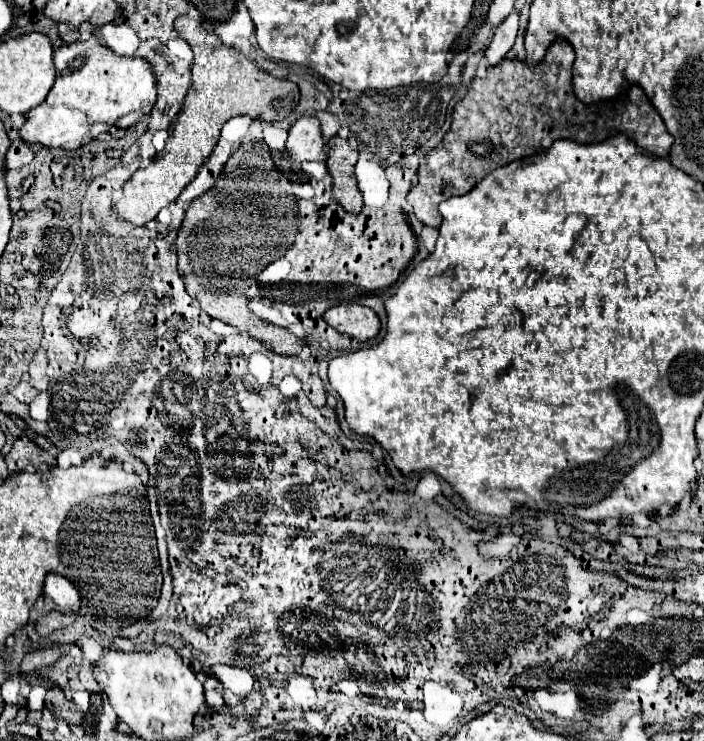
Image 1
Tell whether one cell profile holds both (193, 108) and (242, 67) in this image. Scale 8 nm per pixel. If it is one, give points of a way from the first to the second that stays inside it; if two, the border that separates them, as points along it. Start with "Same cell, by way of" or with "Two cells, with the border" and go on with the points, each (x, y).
Same cell, by way of (219, 95)

